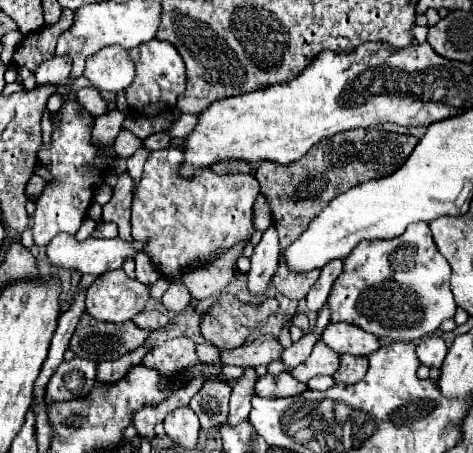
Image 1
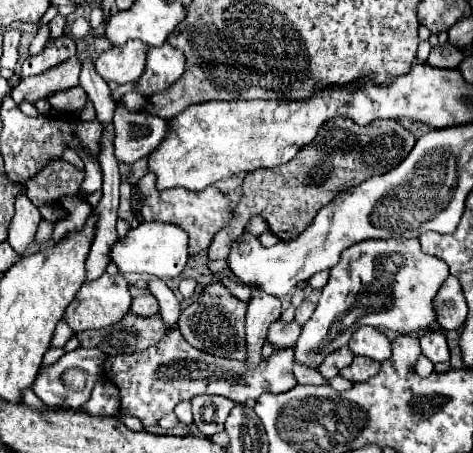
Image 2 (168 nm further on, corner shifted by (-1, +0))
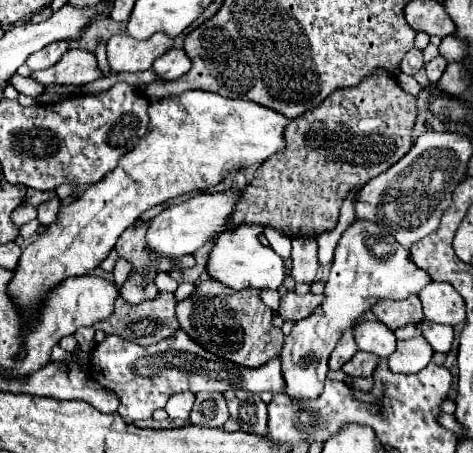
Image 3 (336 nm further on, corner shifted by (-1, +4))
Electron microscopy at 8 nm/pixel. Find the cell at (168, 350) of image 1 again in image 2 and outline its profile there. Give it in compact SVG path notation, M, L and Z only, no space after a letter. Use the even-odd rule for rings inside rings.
M177 327L169 329L161 339L161 345L145 349L141 353L117 355L105 361L105 377L119 387L121 413L141 419L145 427L157 425L157 421L171 413L177 403L189 401L195 395L223 395L235 403L257 399L261 393L285 393L297 385L291 369L293 349L275 351L269 361L263 361L255 369L245 369L241 361L215 357L191 347Z

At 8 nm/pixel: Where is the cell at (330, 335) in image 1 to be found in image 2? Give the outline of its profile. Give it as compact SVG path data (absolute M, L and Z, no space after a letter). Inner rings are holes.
M373 327L357 329L357 333L353 333L351 341L347 343L347 347L355 355L365 355L375 361L385 361L387 357L391 357L391 341L387 339L385 333Z

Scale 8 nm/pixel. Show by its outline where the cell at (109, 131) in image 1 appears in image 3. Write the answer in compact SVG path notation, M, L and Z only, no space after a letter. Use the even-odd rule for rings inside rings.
M53 197L51 201L47 201L47 203L43 203L39 209L37 209L37 221L41 223L41 225L51 225L55 219L57 219L57 211L59 211L59 199L57 197Z

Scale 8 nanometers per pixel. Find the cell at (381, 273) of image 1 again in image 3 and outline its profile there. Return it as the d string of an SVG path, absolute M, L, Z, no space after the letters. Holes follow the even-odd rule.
M355 221L349 225L335 249L333 267L325 283L323 305L319 305L309 317L297 321L289 337L285 337L281 351L281 375L285 381L283 393L293 401L317 399L321 395L329 371L329 355L343 331L355 325L355 319L369 311L379 299L401 301L431 283L429 275L409 259L409 251L403 249L395 237L387 235L377 239L377 233L369 231L369 227L369 221Z

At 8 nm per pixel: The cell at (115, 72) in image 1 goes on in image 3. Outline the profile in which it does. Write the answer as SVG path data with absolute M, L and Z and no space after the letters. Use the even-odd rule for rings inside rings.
M155 33L147 41L133 39L129 35L113 35L107 41L109 67L113 73L121 71L137 73L151 69L153 61L167 53L169 49L173 49L173 45L175 45L173 39L169 39L169 35L165 33Z

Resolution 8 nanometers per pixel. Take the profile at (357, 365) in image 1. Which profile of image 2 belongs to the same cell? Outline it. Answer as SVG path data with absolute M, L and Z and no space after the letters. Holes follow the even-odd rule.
M357 355L349 367L341 369L339 375L345 377L345 379L349 379L349 381L353 381L353 383L357 383L357 381L367 381L369 377L377 375L379 365L381 365L379 361L373 361L373 359L369 359L369 357L359 357L359 355Z

